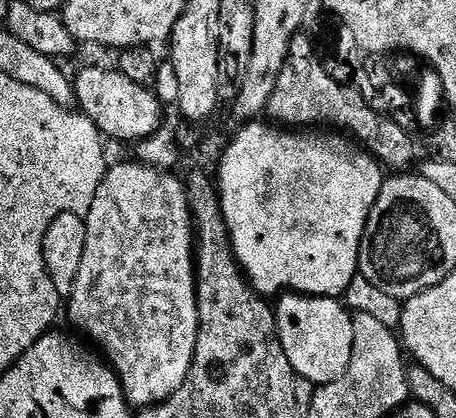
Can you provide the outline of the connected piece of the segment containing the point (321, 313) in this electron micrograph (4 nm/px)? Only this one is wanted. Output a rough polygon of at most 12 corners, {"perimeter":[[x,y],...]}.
{"perimeter":[[284,293],[276,332],[301,379],[350,365],[353,312],[339,298]]}

